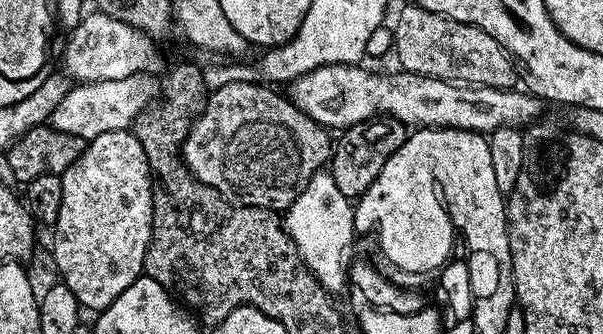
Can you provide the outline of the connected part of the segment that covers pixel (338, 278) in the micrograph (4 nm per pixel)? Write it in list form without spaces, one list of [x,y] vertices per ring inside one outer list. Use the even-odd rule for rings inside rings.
[[[329,170],[317,171],[302,192],[284,211],[284,226],[302,256],[302,262],[318,279],[324,290],[337,293],[348,287],[348,268],[352,262],[350,246],[356,236],[356,207],[332,181]]]

